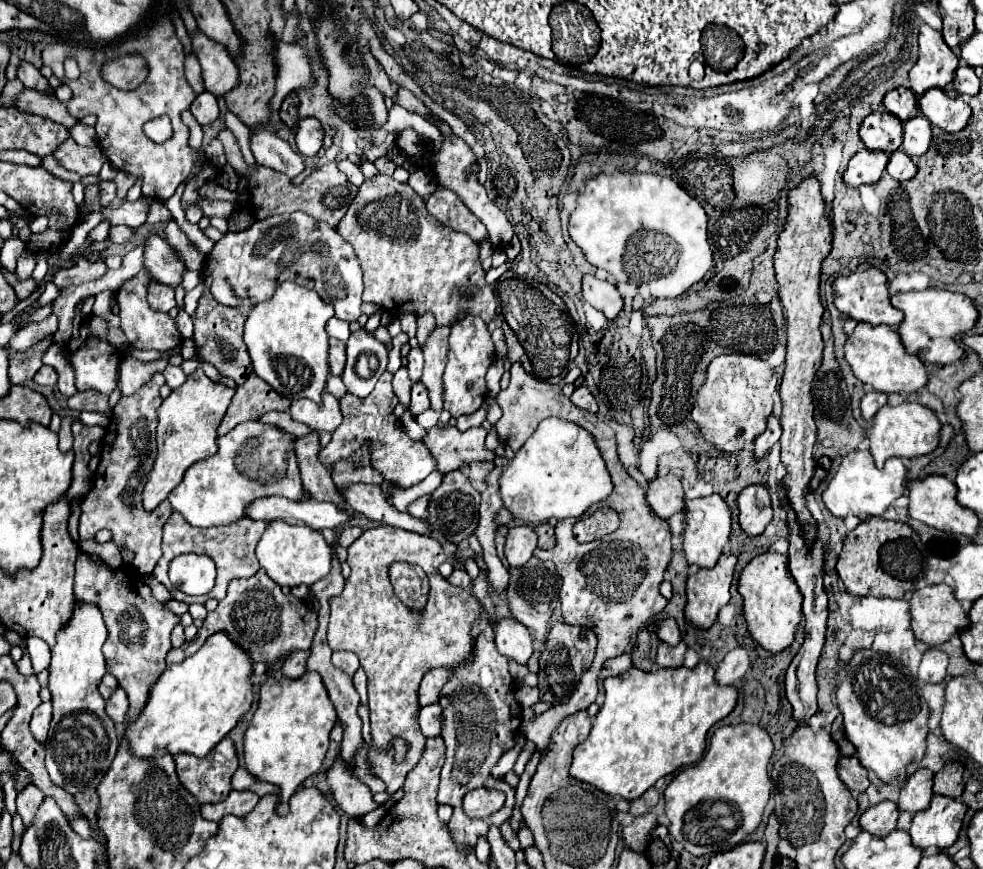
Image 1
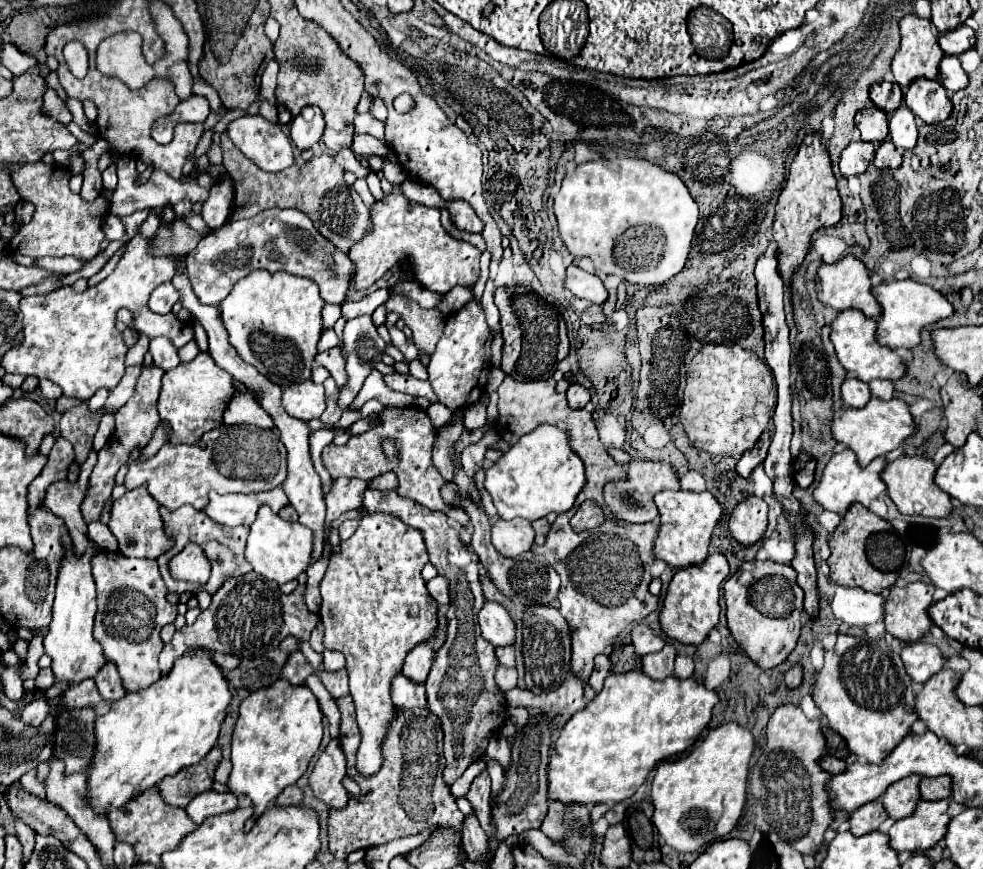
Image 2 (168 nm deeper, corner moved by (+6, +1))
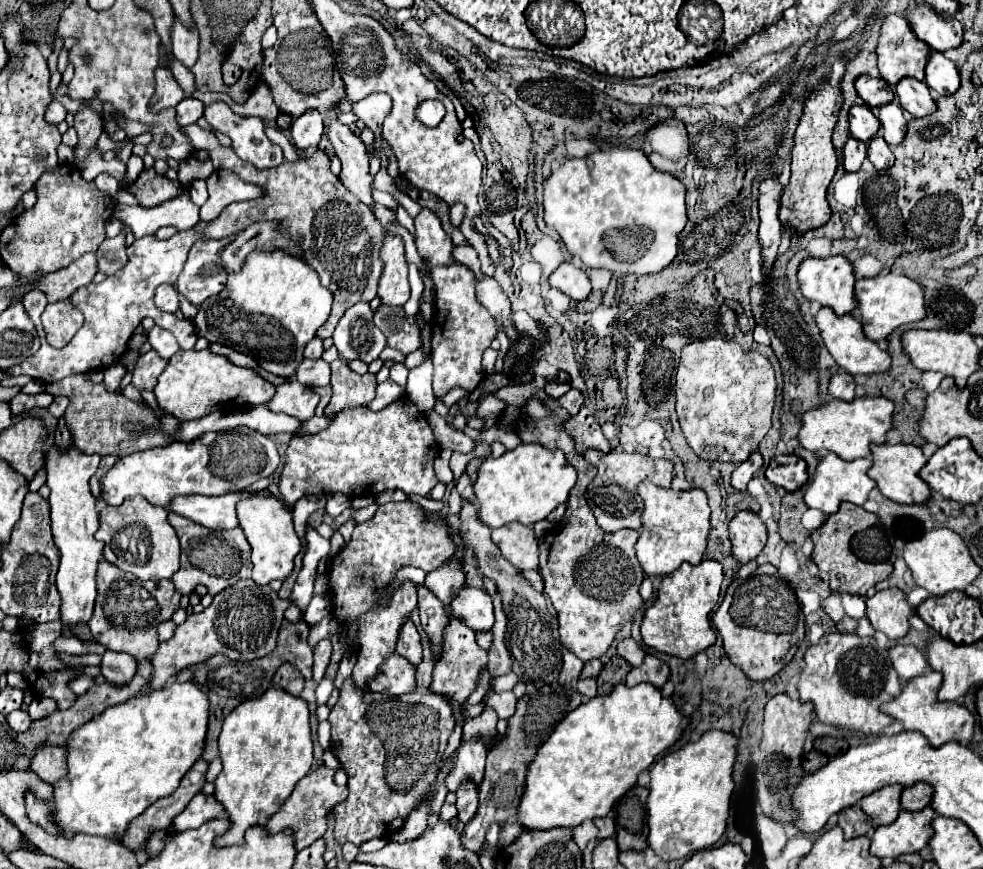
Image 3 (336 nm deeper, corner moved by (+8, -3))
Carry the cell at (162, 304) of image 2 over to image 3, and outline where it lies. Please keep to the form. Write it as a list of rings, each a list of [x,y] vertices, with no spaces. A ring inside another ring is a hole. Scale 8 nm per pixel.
[[[170,284],[158,286],[154,302],[164,312],[176,312],[178,310],[178,292],[176,292],[176,288],[170,286]]]

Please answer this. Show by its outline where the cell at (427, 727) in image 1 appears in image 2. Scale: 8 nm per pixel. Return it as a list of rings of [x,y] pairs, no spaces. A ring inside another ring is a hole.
[[[398,672],[392,680],[392,702],[396,708],[410,710],[410,708],[424,708],[426,706],[426,692],[424,684],[418,684],[414,680],[408,680]]]

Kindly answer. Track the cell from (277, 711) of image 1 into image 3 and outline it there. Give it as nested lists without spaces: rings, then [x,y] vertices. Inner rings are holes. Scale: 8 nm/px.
[[[270,688],[260,698],[252,698],[236,706],[224,720],[220,738],[220,760],[222,772],[216,778],[214,796],[230,814],[230,830],[224,836],[216,838],[216,846],[242,846],[244,832],[250,826],[266,824],[266,820],[280,808],[280,804],[290,796],[294,784],[304,778],[312,766],[312,730],[310,730],[310,710],[306,700],[292,696],[286,690]]]

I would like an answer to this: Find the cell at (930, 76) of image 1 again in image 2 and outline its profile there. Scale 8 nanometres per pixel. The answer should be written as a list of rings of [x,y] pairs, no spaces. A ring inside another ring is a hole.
[[[908,14],[900,20],[900,46],[892,58],[890,70],[896,84],[906,88],[914,78],[924,76],[936,80],[938,62],[944,52],[932,32],[930,20]]]

